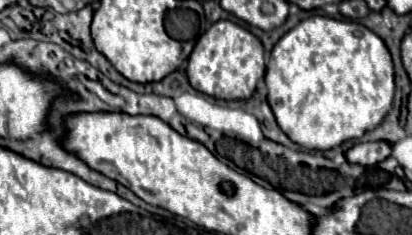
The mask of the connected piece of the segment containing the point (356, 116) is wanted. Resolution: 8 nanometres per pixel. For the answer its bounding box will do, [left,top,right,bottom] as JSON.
[265,16,395,150]

